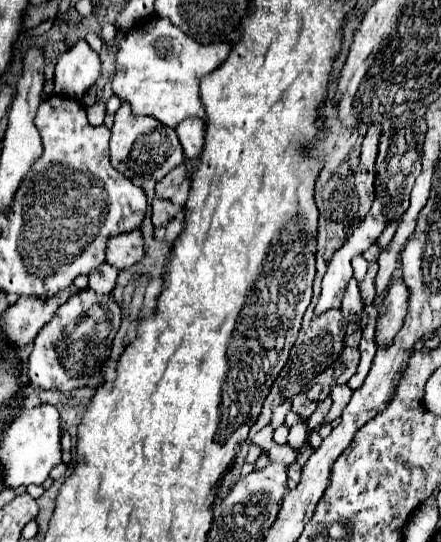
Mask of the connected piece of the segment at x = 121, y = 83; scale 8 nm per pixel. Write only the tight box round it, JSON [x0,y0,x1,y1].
[112,17,230,127]

